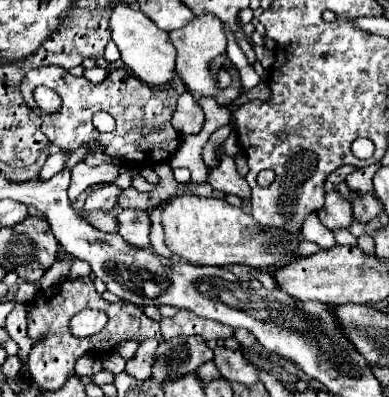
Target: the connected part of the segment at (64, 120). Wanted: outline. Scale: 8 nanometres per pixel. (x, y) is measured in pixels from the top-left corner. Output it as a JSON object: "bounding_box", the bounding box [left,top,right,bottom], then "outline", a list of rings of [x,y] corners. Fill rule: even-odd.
{"bounding_box":[20,66,180,166],"outline":[[[44,66],[44,68],[30,70],[24,76],[20,88],[22,88],[22,96],[24,96],[26,104],[34,112],[40,114],[42,132],[48,136],[48,140],[54,146],[58,146],[64,152],[74,152],[76,148],[80,148],[86,142],[90,148],[102,146],[106,154],[120,158],[124,164],[140,166],[138,150],[144,152],[142,164],[158,164],[158,162],[170,160],[170,156],[176,152],[176,148],[180,144],[180,136],[170,124],[170,118],[174,114],[176,100],[178,100],[176,90],[152,88],[152,86],[140,82],[136,76],[124,78],[124,68],[110,72],[102,84],[92,84],[84,76],[76,78],[68,70],[62,70],[58,66]],[[36,86],[48,86],[48,88],[56,90],[56,94],[62,98],[62,106],[58,112],[46,114],[44,110],[40,110],[36,106],[36,100],[34,100]],[[100,110],[112,114],[116,120],[116,128],[108,134],[102,134],[92,126],[92,116]]]}

